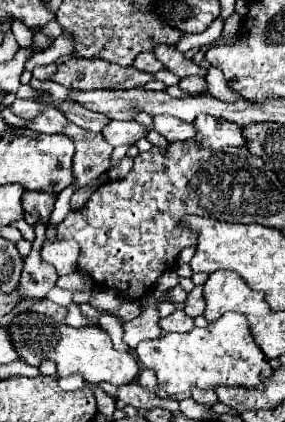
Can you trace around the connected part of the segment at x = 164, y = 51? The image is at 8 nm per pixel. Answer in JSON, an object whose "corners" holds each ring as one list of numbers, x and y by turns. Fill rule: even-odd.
{"corners":[[158,44,154,46,152,54,164,62,164,68,168,68,170,72,174,72,176,76,184,78,184,76,190,76,190,74,196,74,196,76,206,76,206,68,194,64,192,60,188,60,182,52,176,50,176,46,166,46,166,44]]}

